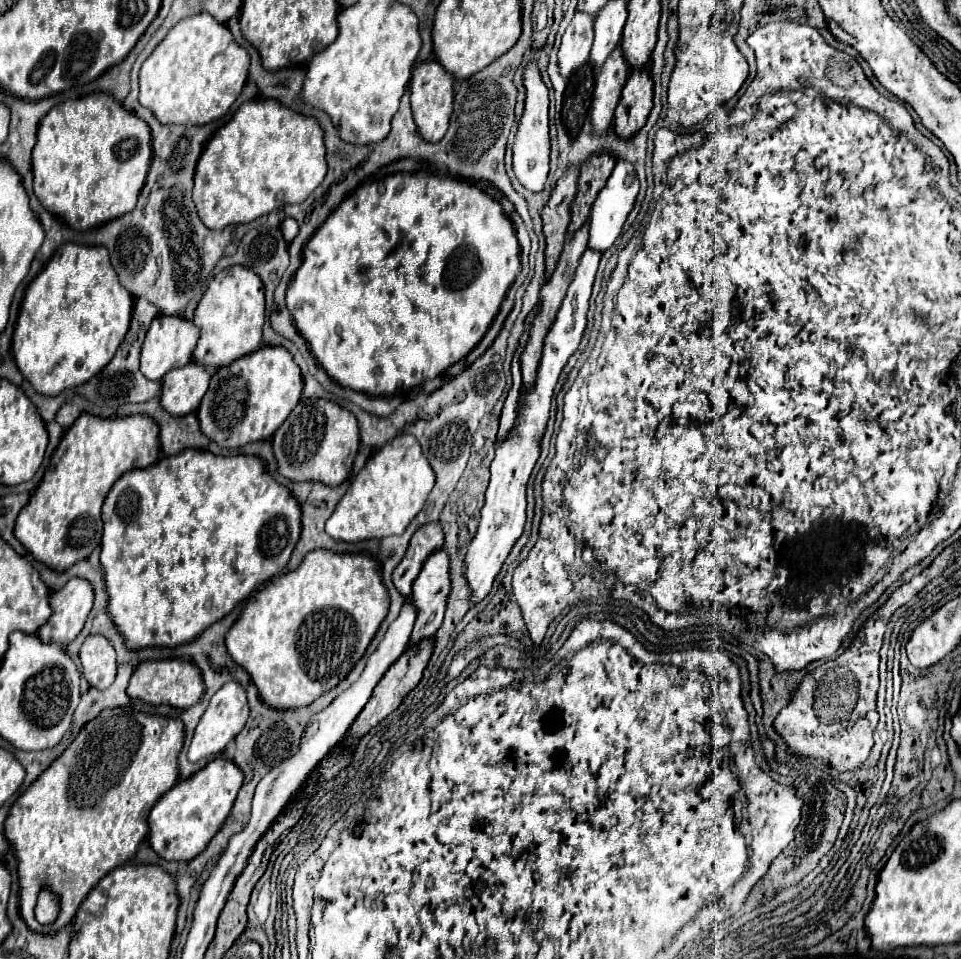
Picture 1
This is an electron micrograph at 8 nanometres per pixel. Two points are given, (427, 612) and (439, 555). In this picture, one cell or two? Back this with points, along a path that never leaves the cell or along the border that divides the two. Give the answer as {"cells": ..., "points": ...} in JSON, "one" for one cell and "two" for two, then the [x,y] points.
{"cells":"one","points":[[428,609]]}

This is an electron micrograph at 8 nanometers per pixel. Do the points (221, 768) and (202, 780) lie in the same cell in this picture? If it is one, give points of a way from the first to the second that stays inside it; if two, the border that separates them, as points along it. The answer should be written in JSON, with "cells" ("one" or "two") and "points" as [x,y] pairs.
{"cells":"one","points":[[210,774]]}

